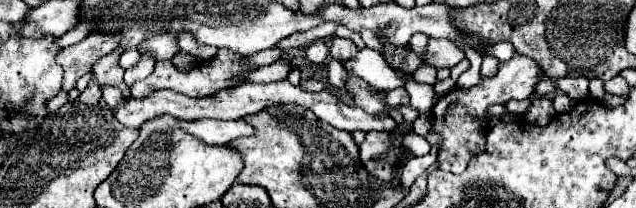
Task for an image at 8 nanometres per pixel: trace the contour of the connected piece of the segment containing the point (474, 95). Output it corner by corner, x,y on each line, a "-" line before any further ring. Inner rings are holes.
515,53
509,61
499,63
499,71
491,79
483,79
471,89
459,89
455,87
451,93
443,95
439,103
433,107
433,129
443,135
443,149
439,151
437,165
443,171
461,173
465,171
469,159
485,149
485,117
487,109
493,103
507,103
509,99
524,100
535,91
535,85
539,83
541,67
521,53

